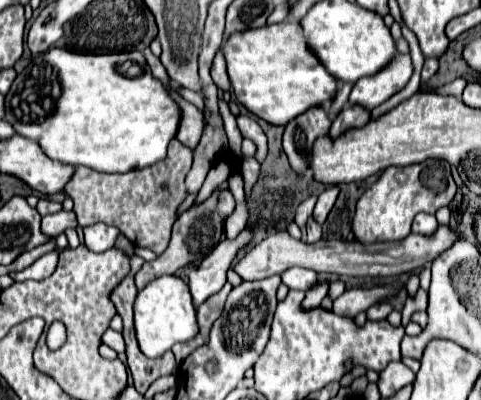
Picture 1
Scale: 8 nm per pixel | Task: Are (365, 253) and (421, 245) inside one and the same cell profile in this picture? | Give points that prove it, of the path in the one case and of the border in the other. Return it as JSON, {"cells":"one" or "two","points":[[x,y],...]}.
{"cells":"one","points":[[390,260],[415,251]]}

